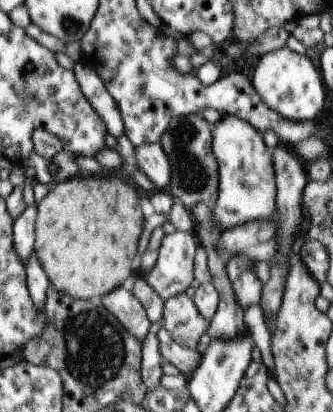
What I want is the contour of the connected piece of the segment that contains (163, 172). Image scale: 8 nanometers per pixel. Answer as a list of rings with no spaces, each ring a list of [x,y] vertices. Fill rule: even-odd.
[[[160,143],[135,148],[138,169],[156,185],[158,191],[167,191],[172,182],[173,168],[169,156]]]

